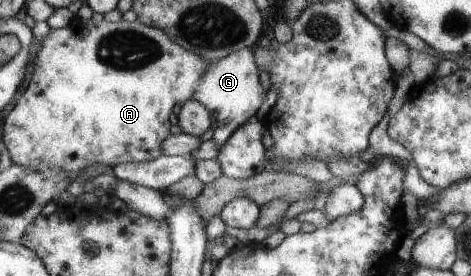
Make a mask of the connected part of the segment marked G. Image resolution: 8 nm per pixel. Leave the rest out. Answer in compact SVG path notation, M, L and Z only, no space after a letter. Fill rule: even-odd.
M243 48L231 56L224 57L210 65L208 72L201 77L194 97L212 113L213 143L217 151L221 151L226 141L244 123L253 119L263 105L265 87L259 77L260 69L255 65L255 48Z

